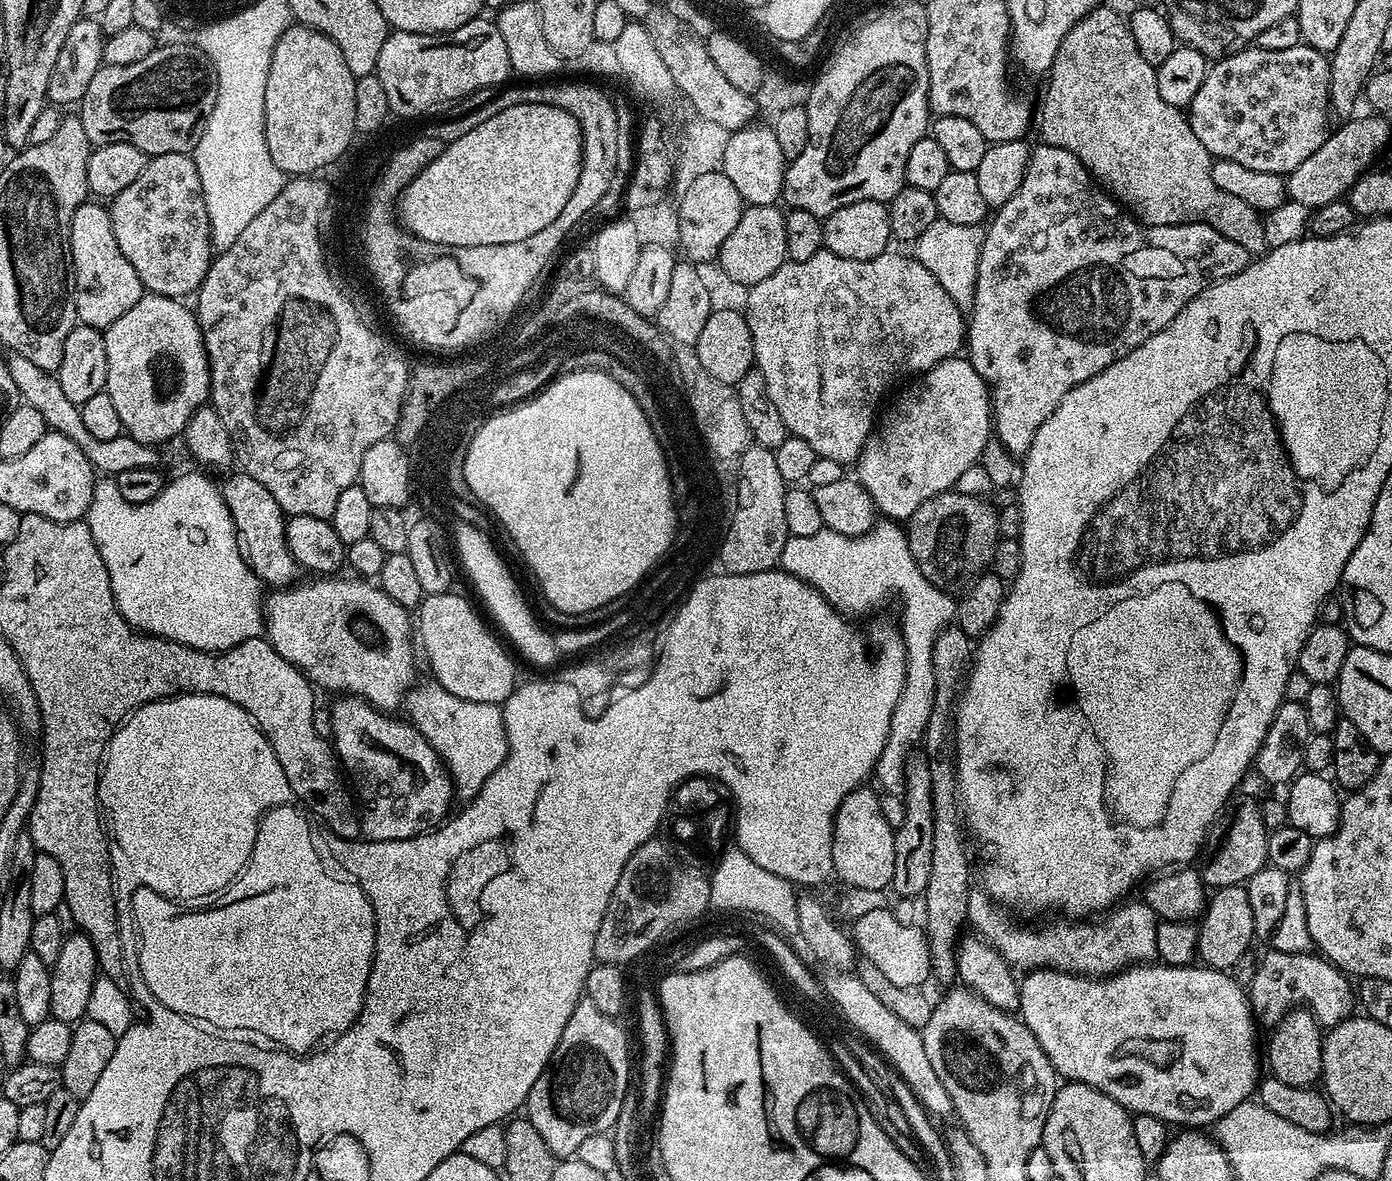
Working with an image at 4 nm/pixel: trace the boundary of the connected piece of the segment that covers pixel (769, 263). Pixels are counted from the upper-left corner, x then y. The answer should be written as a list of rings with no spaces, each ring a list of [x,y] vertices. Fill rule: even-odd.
[[[776,204],[747,205],[730,238],[722,242],[718,265],[734,283],[751,286],[762,282],[762,278],[770,278],[770,274],[774,274],[774,270],[781,268],[788,260],[785,213],[778,209]]]

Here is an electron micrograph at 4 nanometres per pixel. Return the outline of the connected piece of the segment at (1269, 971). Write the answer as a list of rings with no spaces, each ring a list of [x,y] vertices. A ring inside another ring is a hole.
[[[1268,950],[1265,953],[1264,957],[1259,957],[1254,978],[1246,988],[1248,1002],[1252,1006],[1255,1019],[1261,1025],[1275,1026],[1287,1012],[1301,1006],[1312,1013],[1312,1017],[1324,1030],[1340,1024],[1353,1015],[1353,981],[1323,956],[1311,951],[1286,954]]]

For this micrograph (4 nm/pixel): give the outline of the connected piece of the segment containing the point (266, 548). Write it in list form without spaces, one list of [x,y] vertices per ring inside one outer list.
[[[243,470],[233,471],[232,474],[222,484],[222,491],[226,506],[230,510],[230,518],[234,522],[240,553],[244,555],[249,568],[255,572],[257,580],[265,585],[272,584],[268,586],[276,590],[289,587],[297,579],[298,565],[286,546],[285,512],[278,506],[278,502],[274,502],[274,494],[270,494],[270,490],[266,490],[266,486],[258,482],[258,478],[250,478],[250,474]]]

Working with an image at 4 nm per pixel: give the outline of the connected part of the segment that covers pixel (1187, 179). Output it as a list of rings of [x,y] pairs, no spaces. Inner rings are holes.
[[[1101,6],[1095,8],[1090,15],[1083,16],[1069,30],[1066,38],[1062,38],[1062,46],[1058,46],[1058,54],[1054,54],[1054,62],[1046,74],[1047,80],[1048,89],[1044,92],[1044,105],[1041,108],[1039,105],[1038,108],[1039,139],[1050,146],[1070,150],[1070,154],[1074,154],[1074,158],[1078,158],[1078,162],[1082,162],[1082,166],[1088,171],[1089,176],[1096,181],[1097,185],[1103,188],[1105,193],[1111,196],[1113,200],[1123,205],[1141,224],[1153,224],[1154,226],[1205,224],[1214,230],[1218,230],[1218,234],[1222,234],[1222,238],[1230,238],[1230,242],[1238,242],[1238,246],[1244,247],[1249,254],[1263,254],[1268,251],[1269,246],[1266,242],[1266,230],[1264,229],[1261,213],[1257,212],[1254,206],[1246,206],[1246,202],[1241,202],[1238,198],[1226,194],[1226,190],[1218,190],[1212,173],[1214,158],[1208,153],[1206,146],[1202,146],[1202,142],[1198,142],[1198,137],[1194,135],[1194,130],[1190,126],[1187,115],[1181,109],[1170,106],[1170,102],[1165,102],[1162,94],[1158,94],[1156,65],[1146,62],[1146,58],[1142,58],[1142,54],[1138,54],[1138,46],[1134,46],[1134,34],[1130,34],[1128,21],[1123,15],[1120,17],[1114,9]]]

